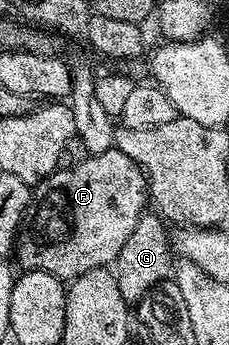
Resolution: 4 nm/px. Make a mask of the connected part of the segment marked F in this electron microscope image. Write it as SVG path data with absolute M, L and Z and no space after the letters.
M112 149L100 155L87 155L72 167L60 166L49 177L34 184L31 204L19 225L17 256L20 268L23 271L44 271L60 281L81 277L81 273L89 273L89 269L110 268L148 207L147 179L143 176L143 168L135 164L133 157L125 157L125 153Z

